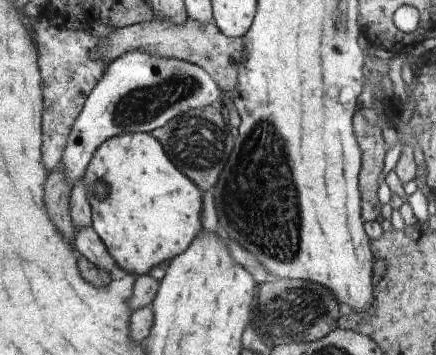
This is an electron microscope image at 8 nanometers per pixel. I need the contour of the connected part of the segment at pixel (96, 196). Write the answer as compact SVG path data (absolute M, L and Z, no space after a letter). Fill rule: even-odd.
M128 133L107 140L96 151L94 158L91 160L85 174L85 181L87 184L89 199L93 205L92 225L96 229L96 232L102 237L102 240L106 243L110 254L114 257L114 260L116 260L118 266L120 266L126 273L136 276L147 275L148 272L152 272L152 268L156 268L156 266L162 267L164 262L170 262L173 258L185 253L194 242L194 239L197 238L199 232L203 230L202 206L204 206L204 204L202 204L203 192L201 188L173 163L173 160L169 157L169 153L166 152L162 143L152 133Z

